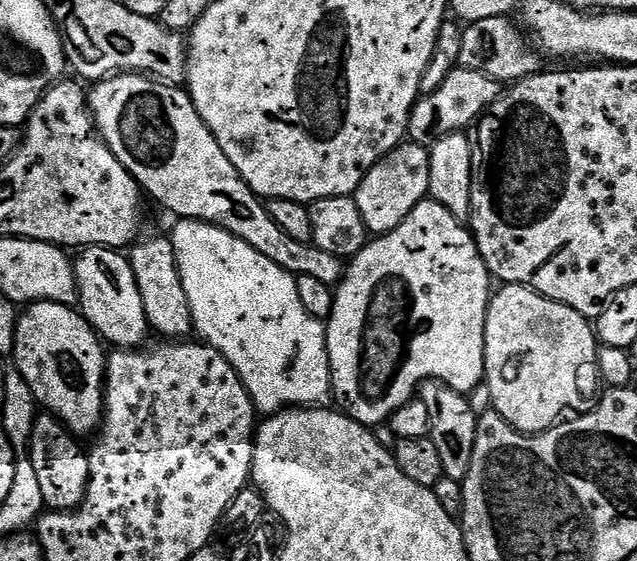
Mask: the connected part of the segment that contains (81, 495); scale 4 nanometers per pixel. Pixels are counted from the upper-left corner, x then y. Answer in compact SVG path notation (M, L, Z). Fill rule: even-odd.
M43 411L36 416L29 431L26 456L33 463L37 474L37 487L41 487L41 499L48 510L67 513L79 508L87 497L89 483L88 450L79 446L80 438L70 433L67 426L52 413Z

